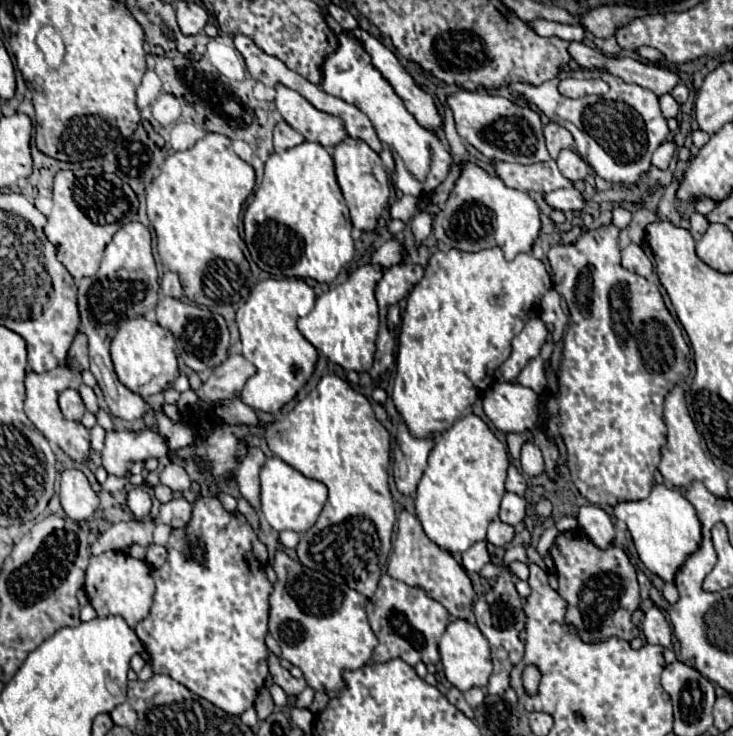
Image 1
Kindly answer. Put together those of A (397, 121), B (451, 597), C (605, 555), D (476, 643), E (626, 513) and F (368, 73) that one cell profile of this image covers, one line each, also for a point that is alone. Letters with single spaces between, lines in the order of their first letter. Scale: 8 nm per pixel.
A F
B
C
D
E

